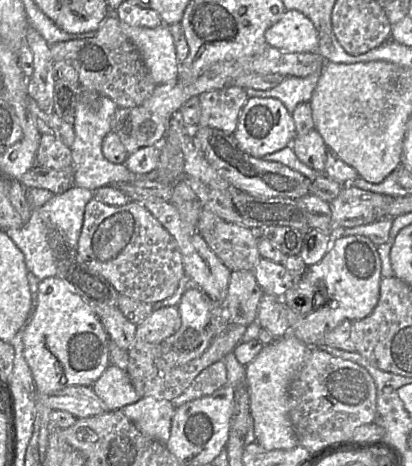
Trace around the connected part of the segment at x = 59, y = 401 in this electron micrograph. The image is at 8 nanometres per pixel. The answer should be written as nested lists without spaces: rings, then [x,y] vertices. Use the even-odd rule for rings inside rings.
[[[68,386],[47,397],[52,410],[64,410],[76,418],[85,418],[108,411],[105,404],[89,386]]]

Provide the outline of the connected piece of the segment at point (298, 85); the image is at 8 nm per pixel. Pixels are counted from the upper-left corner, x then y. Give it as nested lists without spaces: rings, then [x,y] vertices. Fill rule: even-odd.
[[[320,72],[307,77],[285,77],[276,87],[268,90],[247,88],[246,93],[251,97],[279,99],[292,114],[300,103],[309,102],[317,85]]]

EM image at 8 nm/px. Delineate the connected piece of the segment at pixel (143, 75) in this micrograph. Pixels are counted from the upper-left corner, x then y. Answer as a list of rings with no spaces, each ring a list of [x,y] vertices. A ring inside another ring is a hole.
[[[107,16],[95,37],[51,44],[50,53],[54,62],[65,61],[76,70],[83,89],[95,90],[120,108],[142,105],[157,87],[141,53],[124,35],[116,16]]]

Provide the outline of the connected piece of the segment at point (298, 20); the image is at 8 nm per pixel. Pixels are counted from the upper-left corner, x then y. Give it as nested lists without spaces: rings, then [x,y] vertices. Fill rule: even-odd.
[[[286,10],[283,17],[265,33],[268,47],[283,52],[317,52],[318,32],[312,21],[297,10]]]

